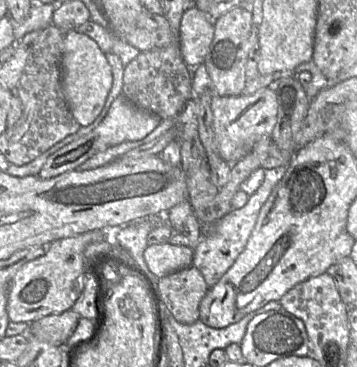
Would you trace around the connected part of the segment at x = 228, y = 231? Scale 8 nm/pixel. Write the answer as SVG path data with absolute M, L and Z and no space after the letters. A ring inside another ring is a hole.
M287 166L265 169L263 183L258 190L250 196L248 202L239 209L231 210L227 215L212 224L210 231L204 233L199 240L194 250L192 264L202 273L209 288L220 280L245 249L247 241L256 224L261 207L267 201L273 188L285 175L286 171Z

